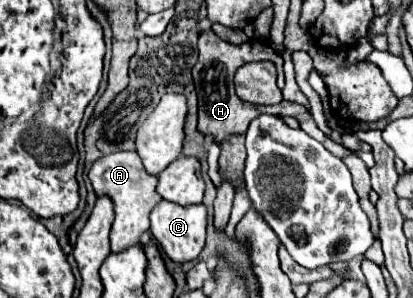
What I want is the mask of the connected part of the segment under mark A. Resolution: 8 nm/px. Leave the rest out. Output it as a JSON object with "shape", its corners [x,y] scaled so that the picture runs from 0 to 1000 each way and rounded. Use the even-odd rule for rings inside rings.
{"shape":[[[283,507],[235,534],[215,574],[215,601],[235,654],[264,654],[278,688],[278,742],[269,762],[269,842],[298,842],[337,815],[341,789],[361,768],[361,715],[390,674],[375,641],[380,594],[356,581],[332,507]]]}

